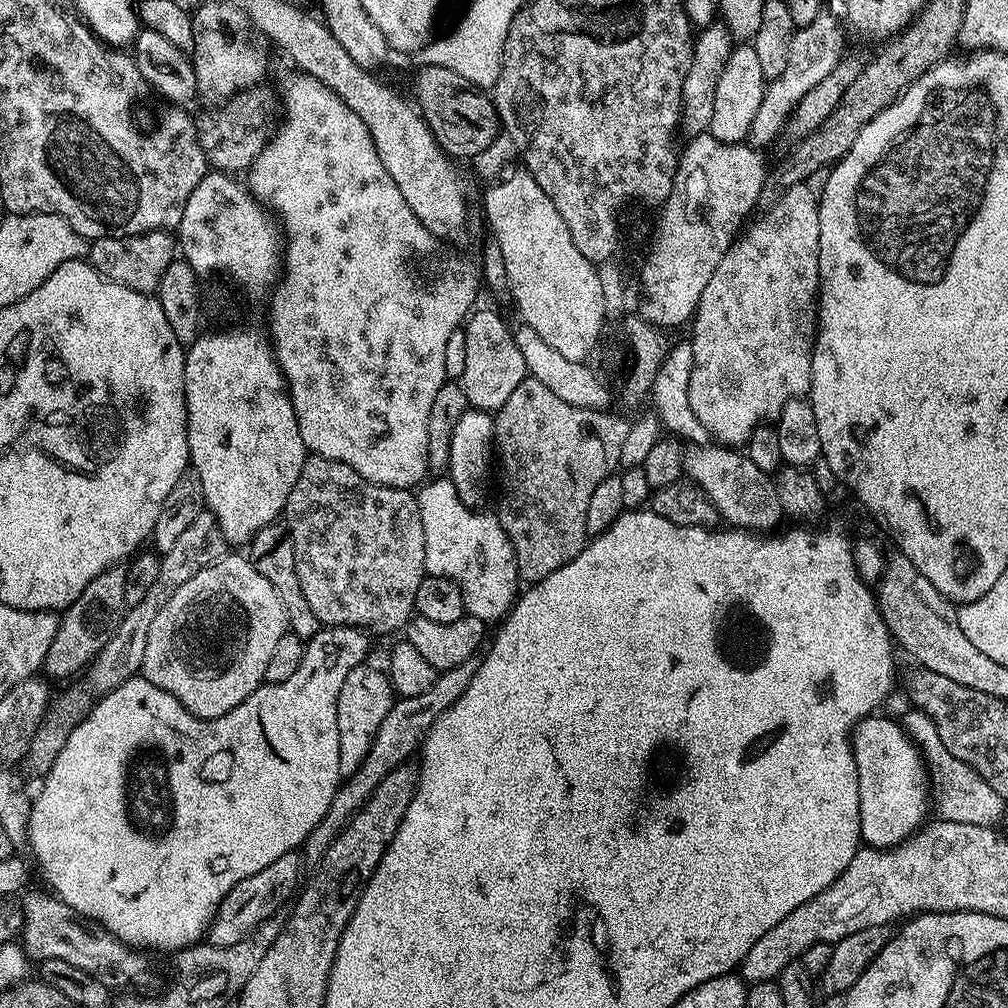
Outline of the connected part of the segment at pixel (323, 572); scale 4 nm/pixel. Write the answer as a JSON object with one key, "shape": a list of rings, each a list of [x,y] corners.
{"shape":[[[309,455],[282,516],[292,533],[298,586],[302,586],[302,594],[321,625],[363,628],[375,634],[401,631],[412,619],[418,585],[426,575],[426,534],[422,534],[418,502],[409,489],[375,484],[342,462]]]}

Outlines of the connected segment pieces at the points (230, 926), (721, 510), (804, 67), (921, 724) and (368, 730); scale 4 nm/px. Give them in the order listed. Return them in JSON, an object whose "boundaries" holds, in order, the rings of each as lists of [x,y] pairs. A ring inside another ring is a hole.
{"boundaries":[[[[293,850],[282,854],[282,858],[278,858],[278,862],[270,862],[270,866],[266,866],[266,870],[242,878],[242,882],[238,882],[238,886],[234,886],[220,904],[220,910],[212,919],[212,925],[206,933],[207,943],[214,946],[234,946],[234,942],[242,942],[242,938],[255,932],[260,923],[277,915],[281,911],[280,907],[284,903],[287,905],[301,887],[300,862],[302,863],[301,853]]],[[[692,444],[685,449],[684,473],[703,489],[725,523],[759,532],[775,531],[783,523],[775,479],[759,470],[745,453],[718,444]]],[[[828,14],[814,18],[806,26],[797,28],[790,38],[790,54],[788,55],[786,70],[778,74],[778,78],[767,81],[762,106],[758,106],[758,114],[754,114],[752,125],[748,131],[747,143],[754,148],[762,150],[765,145],[775,138],[776,134],[783,131],[792,109],[809,90],[814,90],[818,82],[823,82],[828,77],[830,70],[838,65],[842,55],[840,49],[840,28],[842,24]],[[837,20],[837,21],[836,21]]],[[[911,710],[902,719],[902,727],[912,739],[913,744],[920,749],[920,755],[928,766],[931,779],[934,781],[934,788],[940,793],[935,793],[934,808],[938,811],[939,819],[950,822],[966,822],[970,826],[986,826],[987,828],[999,825],[999,820],[1004,816],[1006,801],[962,758],[954,758],[950,750],[946,750],[946,742],[938,735],[938,726],[934,726],[934,718],[930,718],[925,712]]],[[[363,664],[350,670],[338,696],[339,770],[344,778],[355,774],[364,764],[378,726],[396,700],[387,675],[381,669],[378,671],[369,666]]]]}

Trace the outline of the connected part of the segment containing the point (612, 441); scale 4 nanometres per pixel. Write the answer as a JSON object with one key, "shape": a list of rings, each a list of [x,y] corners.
{"shape":[[[527,375],[494,414],[494,452],[498,457],[501,484],[498,519],[506,538],[510,538],[514,546],[516,569],[520,571],[520,579],[525,585],[550,578],[554,570],[562,570],[566,562],[578,558],[588,543],[586,509],[590,507],[590,498],[598,482],[621,467],[622,446],[626,443],[629,421],[614,413],[612,410],[580,409],[569,402],[562,402],[549,387]]]}

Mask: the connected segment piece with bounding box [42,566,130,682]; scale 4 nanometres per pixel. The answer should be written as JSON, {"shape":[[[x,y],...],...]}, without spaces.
{"shape":[[[124,566],[107,568],[72,604],[63,609],[58,634],[46,654],[42,672],[49,681],[68,680],[75,672],[83,673],[93,658],[100,653],[102,646],[118,634],[118,626],[122,626],[124,615],[130,605],[126,602],[126,578],[128,569]]]}

